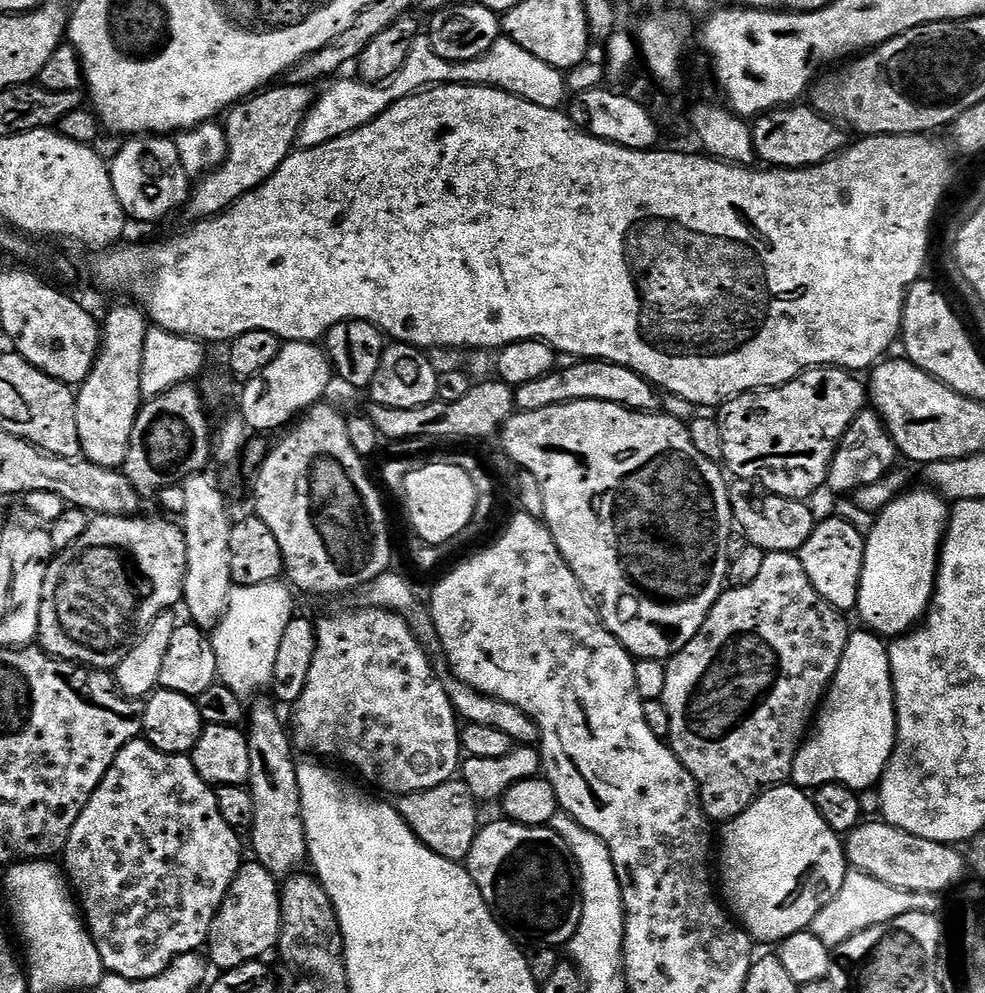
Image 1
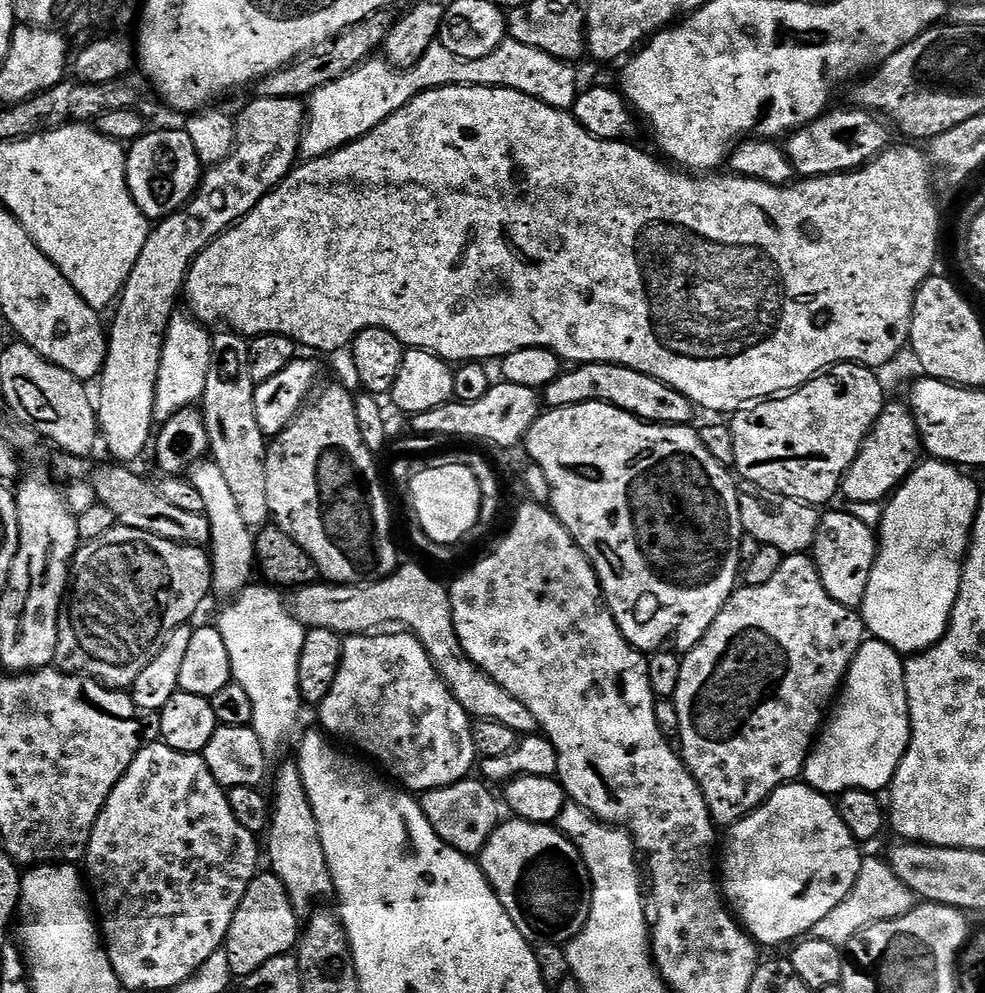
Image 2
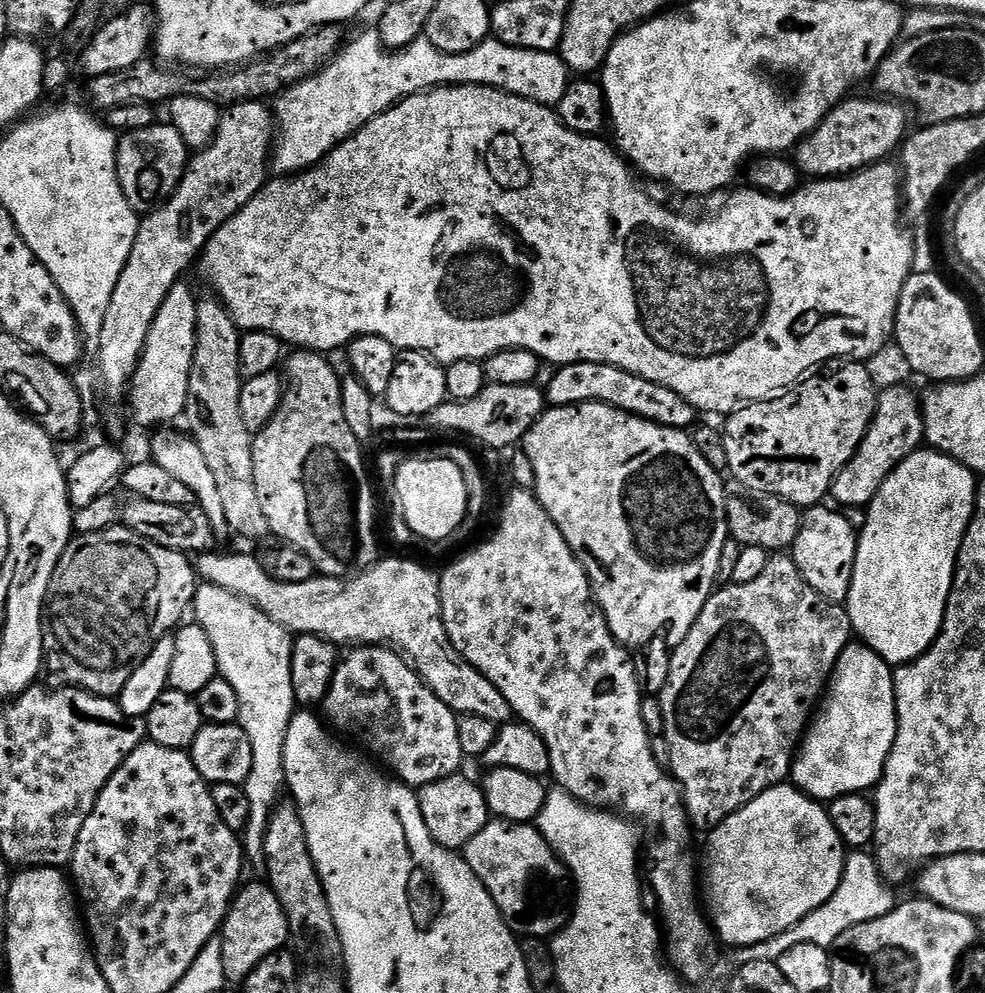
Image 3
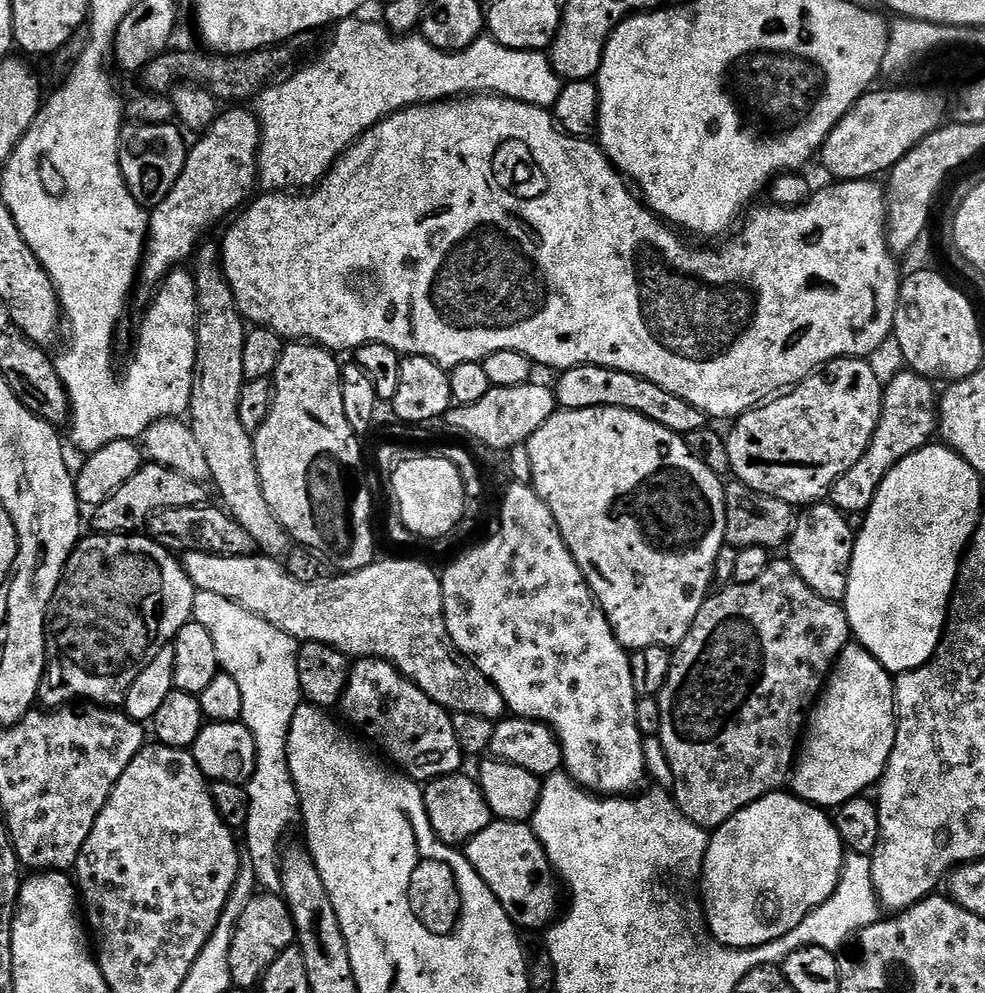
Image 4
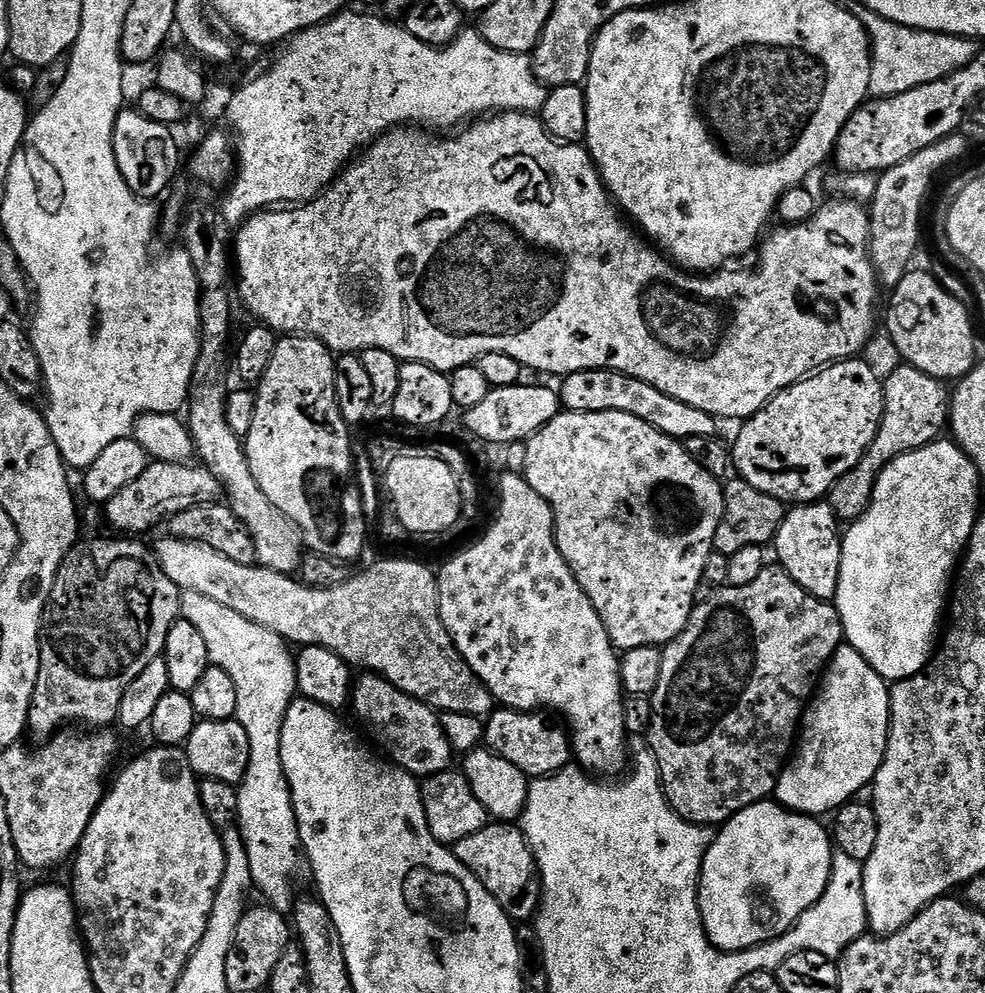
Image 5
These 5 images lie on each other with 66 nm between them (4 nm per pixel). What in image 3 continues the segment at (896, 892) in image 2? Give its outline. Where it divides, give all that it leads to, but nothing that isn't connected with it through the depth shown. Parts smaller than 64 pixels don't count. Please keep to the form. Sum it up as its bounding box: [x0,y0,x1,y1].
[739,850,897,966]

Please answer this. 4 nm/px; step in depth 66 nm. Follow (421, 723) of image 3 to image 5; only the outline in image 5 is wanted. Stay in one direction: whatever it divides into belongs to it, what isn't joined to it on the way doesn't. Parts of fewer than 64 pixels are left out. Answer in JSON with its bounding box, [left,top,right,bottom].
[350,674,454,778]

